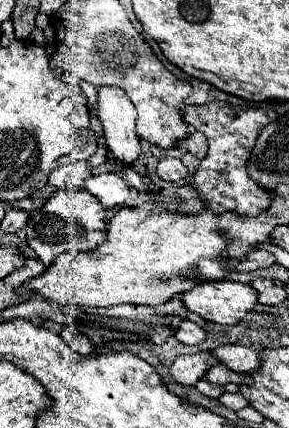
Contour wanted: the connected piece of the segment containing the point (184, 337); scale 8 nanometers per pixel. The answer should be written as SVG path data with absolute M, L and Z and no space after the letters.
M183 320L181 326L175 330L175 338L183 344L199 344L205 340L205 330L203 330L203 326L199 326L191 320Z

